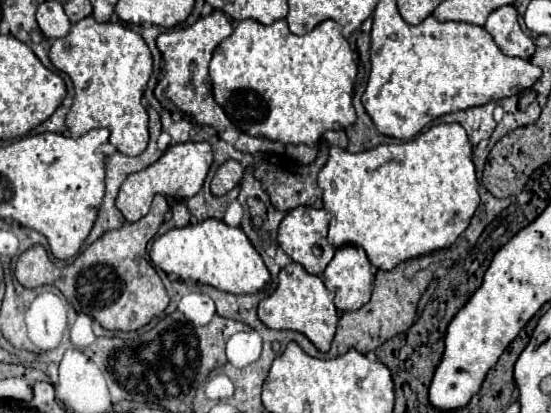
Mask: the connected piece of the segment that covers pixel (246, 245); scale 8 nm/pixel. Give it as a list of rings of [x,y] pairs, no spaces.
[[[206,219],[180,229],[170,229],[152,243],[152,265],[178,279],[192,279],[196,283],[212,285],[226,293],[258,293],[268,281],[270,273],[240,227],[230,227],[218,219]]]

